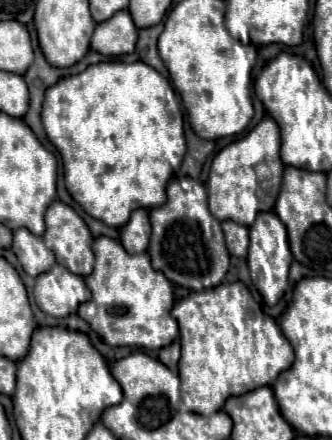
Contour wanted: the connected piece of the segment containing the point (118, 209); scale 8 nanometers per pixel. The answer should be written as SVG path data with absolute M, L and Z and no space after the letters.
M102 61L102 63L96 63L96 65L90 65L86 71L78 73L78 75L72 75L72 77L66 77L66 79L60 79L56 85L48 87L46 89L46 97L44 97L44 105L42 105L42 125L48 133L48 139L52 141L52 145L60 151L62 155L62 165L64 165L64 179L66 179L66 189L68 193L72 195L72 199L94 219L100 219L104 221L106 225L112 225L112 227L122 227L130 213L134 209L152 209L152 207L158 207L164 203L164 197L166 197L166 183L172 179L174 171L180 167L182 159L184 159L184 153L186 153L186 141L184 141L184 129L182 129L182 123L184 123L184 117L182 117L182 109L180 109L180 103L178 99L174 99L176 93L172 89L172 85L168 83L166 77L162 77L154 67L142 63L142 61L136 61L136 63L124 63L124 61Z

